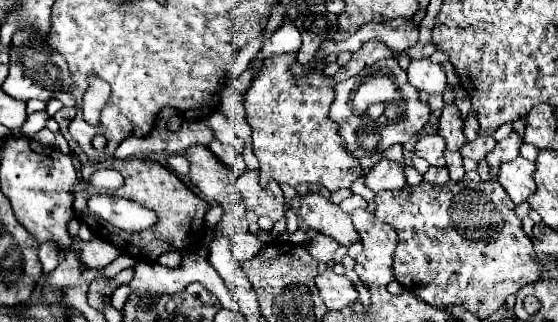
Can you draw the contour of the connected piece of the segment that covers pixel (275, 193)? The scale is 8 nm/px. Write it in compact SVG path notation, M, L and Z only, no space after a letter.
M246 170L234 182L238 194L244 198L244 204L256 216L268 216L272 222L278 222L284 216L284 196L276 182L268 188L258 184L258 172Z

